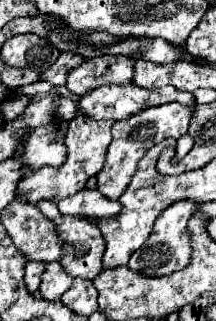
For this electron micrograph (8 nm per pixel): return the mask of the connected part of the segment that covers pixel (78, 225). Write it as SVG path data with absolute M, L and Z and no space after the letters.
M43 199L35 205L49 221L53 221L55 231L57 231L59 239L63 241L63 257L59 259L59 265L65 269L65 273L71 275L71 277L81 277L81 279L93 281L101 273L101 257L103 257L103 251L105 251L105 239L103 239L103 235L97 227L97 223L93 219L87 219L87 217L61 215L55 201Z

